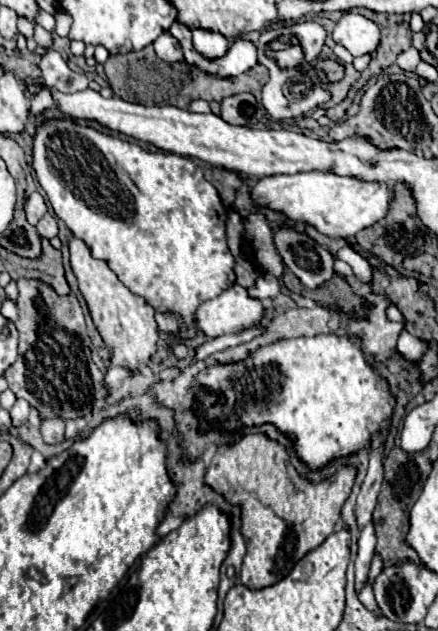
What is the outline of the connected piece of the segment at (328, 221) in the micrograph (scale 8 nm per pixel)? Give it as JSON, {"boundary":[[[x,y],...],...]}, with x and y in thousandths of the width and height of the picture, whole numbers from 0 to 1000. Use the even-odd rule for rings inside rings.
{"boundary":[[[694,273],[671,279],[607,279],[575,298],[575,317],[589,330],[644,336],[671,352],[717,358],[749,377],[804,377],[826,361],[863,352],[886,336],[895,314],[890,295],[868,288],[822,288],[813,282],[767,279],[758,273]]]}

